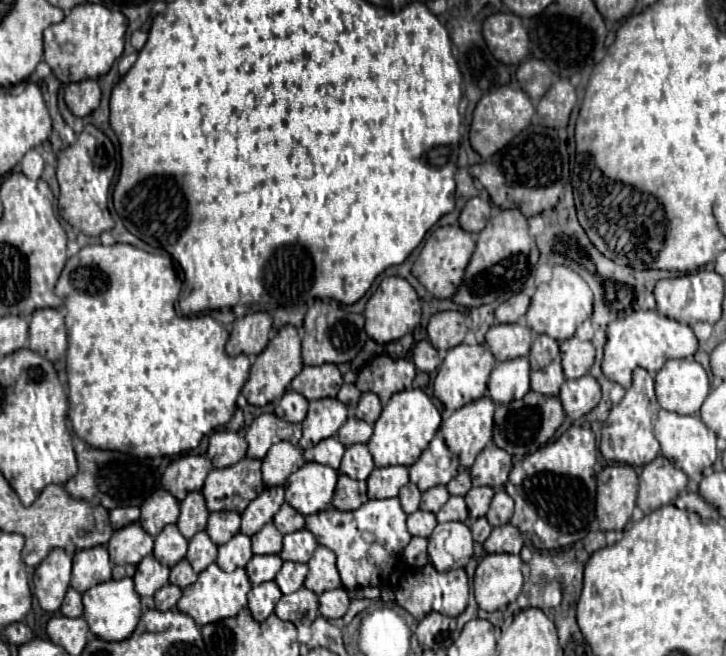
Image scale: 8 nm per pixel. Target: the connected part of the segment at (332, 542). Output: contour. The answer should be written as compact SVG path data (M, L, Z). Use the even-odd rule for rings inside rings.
M386 498L386 500L368 500L358 510L342 512L334 506L328 506L326 510L318 514L306 516L306 528L316 536L318 544L330 548L338 558L338 572L342 578L342 586L348 592L370 588L370 586L384 586L384 574L382 566L386 562L392 562L402 556L404 548L412 540L410 532L406 530L406 514L400 506L398 498ZM364 532L370 536L366 538ZM374 546L380 546L380 556L376 554Z

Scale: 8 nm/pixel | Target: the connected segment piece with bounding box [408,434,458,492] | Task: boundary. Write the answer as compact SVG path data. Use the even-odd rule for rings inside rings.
M438 434L430 446L422 452L418 462L414 462L410 472L410 482L414 482L420 492L426 492L428 488L434 488L438 484L448 484L458 468L458 460L454 460L452 452L448 450L446 442Z

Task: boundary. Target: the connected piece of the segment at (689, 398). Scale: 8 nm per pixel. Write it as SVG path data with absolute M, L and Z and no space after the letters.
M672 358L656 374L658 404L676 414L696 416L710 392L706 370L696 360Z

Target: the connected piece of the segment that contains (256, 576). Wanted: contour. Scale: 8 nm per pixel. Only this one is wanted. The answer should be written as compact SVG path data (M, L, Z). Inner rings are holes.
M278 554L252 556L252 560L246 564L246 574L252 584L262 584L274 580L280 568L282 568L282 558Z

